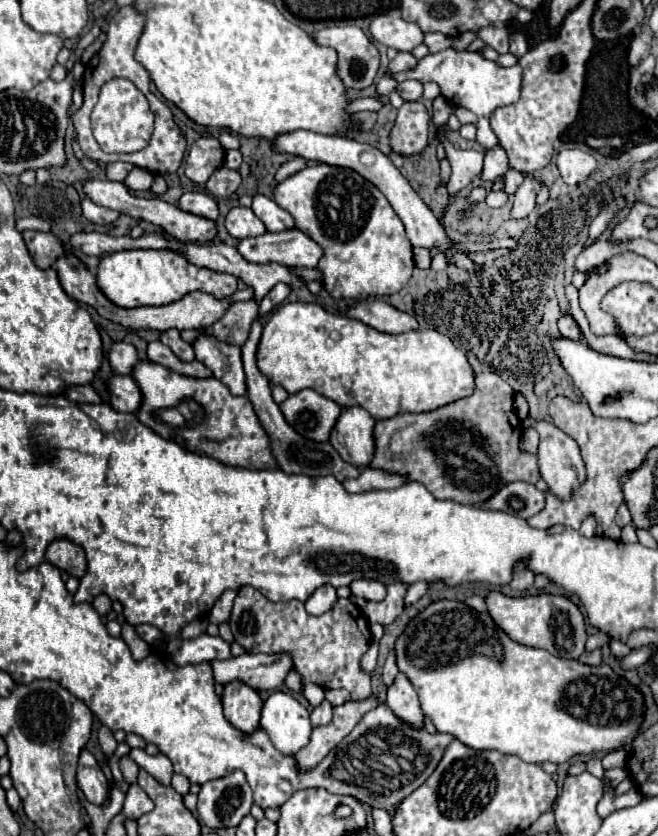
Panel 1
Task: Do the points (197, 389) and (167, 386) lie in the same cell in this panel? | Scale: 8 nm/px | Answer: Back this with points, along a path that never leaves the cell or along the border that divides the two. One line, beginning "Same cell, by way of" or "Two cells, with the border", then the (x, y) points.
Same cell, by way of (183, 386)

